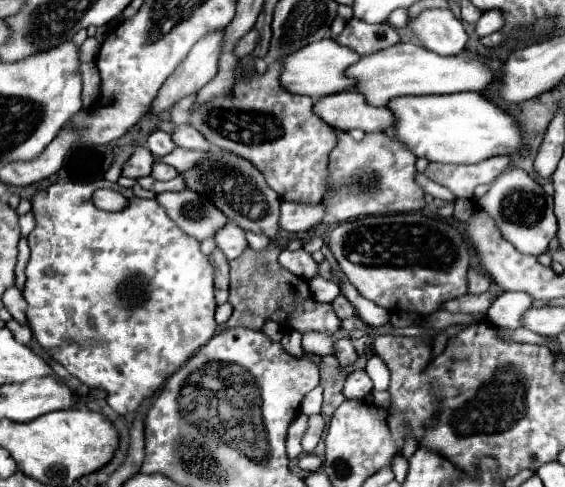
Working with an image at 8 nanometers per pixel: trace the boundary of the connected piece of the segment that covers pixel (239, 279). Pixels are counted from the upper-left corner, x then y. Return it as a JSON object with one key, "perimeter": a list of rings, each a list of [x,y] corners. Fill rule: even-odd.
{"perimeter":[[[273,240],[261,252],[253,248],[245,248],[245,252],[239,258],[229,262],[231,268],[229,304],[233,306],[233,314],[225,326],[227,328],[245,326],[245,328],[261,330],[267,320],[273,320],[277,324],[285,324],[287,320],[287,326],[301,334],[305,330],[315,332],[315,326],[341,326],[341,320],[337,318],[337,314],[333,314],[331,304],[313,302],[307,280],[291,274],[279,264],[277,256],[281,254],[281,250],[283,250],[281,244]]]}

